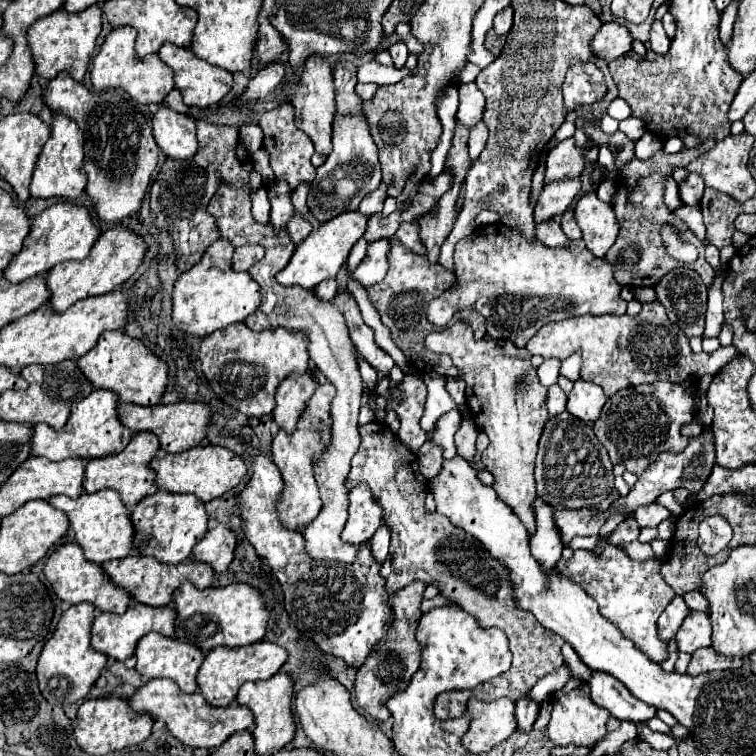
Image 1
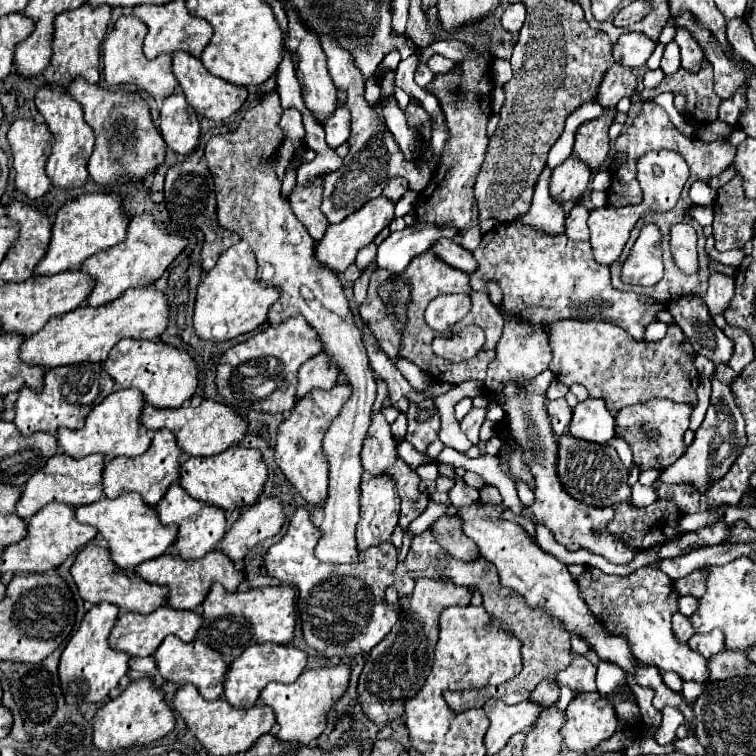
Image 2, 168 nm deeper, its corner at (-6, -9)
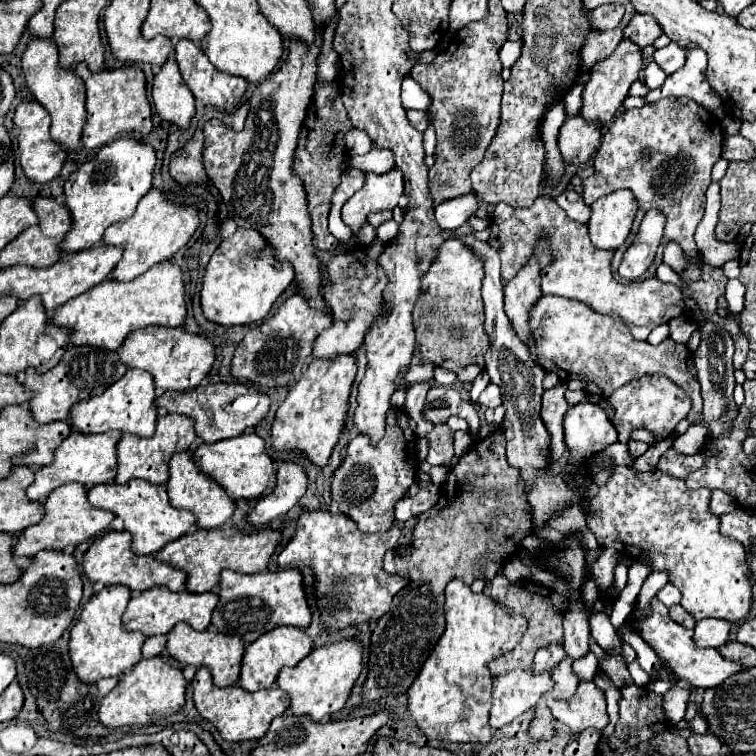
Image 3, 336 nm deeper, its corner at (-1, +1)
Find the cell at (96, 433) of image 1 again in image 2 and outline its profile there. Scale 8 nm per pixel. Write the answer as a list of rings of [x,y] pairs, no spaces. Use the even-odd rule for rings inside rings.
[[[116,389],[112,395],[108,395],[102,403],[98,403],[88,413],[82,429],[78,429],[78,431],[58,429],[58,451],[72,457],[72,459],[82,459],[82,457],[92,455],[92,453],[100,453],[100,455],[106,455],[110,459],[120,457],[120,455],[138,457],[138,455],[146,453],[152,437],[138,421],[142,405],[144,405],[144,399],[142,399],[140,391]]]

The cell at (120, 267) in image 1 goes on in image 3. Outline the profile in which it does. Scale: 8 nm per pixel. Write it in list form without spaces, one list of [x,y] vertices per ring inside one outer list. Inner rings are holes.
[[[151,189],[137,205],[137,211],[131,219],[119,221],[105,231],[103,243],[123,247],[123,259],[113,269],[113,279],[131,281],[135,275],[145,273],[155,263],[171,259],[181,247],[187,245],[195,229],[199,227],[199,209],[195,205],[179,205],[173,203],[161,189]]]

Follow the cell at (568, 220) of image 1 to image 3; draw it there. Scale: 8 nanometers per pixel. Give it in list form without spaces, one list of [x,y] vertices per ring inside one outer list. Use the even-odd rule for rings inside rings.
[[[563,191],[557,197],[557,203],[567,213],[567,217],[571,217],[573,221],[587,223],[591,217],[591,207],[583,201],[583,197],[577,191]]]

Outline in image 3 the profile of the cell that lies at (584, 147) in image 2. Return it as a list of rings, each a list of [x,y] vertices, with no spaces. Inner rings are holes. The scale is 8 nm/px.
[[[621,39],[617,49],[607,59],[603,59],[603,61],[599,61],[599,63],[595,63],[591,67],[591,79],[587,81],[585,91],[583,91],[583,109],[581,109],[581,115],[591,119],[591,121],[599,121],[601,125],[607,125],[613,119],[615,111],[625,101],[631,83],[639,77],[641,67],[643,67],[641,49],[633,41]]]

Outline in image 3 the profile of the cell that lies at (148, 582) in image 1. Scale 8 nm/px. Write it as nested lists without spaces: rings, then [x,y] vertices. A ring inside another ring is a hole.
[[[217,527],[217,529],[197,529],[191,531],[177,541],[165,545],[155,559],[181,569],[187,573],[187,591],[191,593],[205,593],[205,591],[215,591],[219,585],[219,573],[223,569],[233,569],[239,573],[259,573],[267,569],[267,563],[271,555],[275,553],[277,545],[281,543],[281,531],[271,529],[271,527],[259,527],[257,531],[243,531],[235,527]]]

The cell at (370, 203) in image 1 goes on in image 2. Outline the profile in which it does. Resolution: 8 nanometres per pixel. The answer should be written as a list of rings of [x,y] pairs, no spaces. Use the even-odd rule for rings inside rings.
[[[394,177],[394,179],[390,179],[390,181],[388,181],[388,185],[384,187],[382,195],[384,195],[386,199],[390,199],[392,203],[396,203],[396,201],[404,195],[404,191],[406,191],[406,189],[408,189],[406,179],[404,179],[404,177]]]

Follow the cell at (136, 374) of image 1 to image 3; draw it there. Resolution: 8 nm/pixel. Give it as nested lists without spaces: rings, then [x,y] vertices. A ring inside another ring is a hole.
[[[145,327],[133,331],[123,347],[117,351],[119,359],[131,367],[131,369],[143,369],[149,371],[155,379],[155,385],[159,389],[173,389],[173,391],[187,391],[197,387],[211,371],[215,363],[215,345],[197,333],[189,333],[185,329],[171,329],[171,327]]]

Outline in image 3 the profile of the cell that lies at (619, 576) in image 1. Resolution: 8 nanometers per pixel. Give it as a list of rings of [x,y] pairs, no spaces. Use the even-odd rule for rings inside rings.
[[[653,599],[651,607],[653,607],[653,615],[651,617],[639,619],[633,613],[631,619],[629,619],[629,625],[655,649],[655,653],[659,657],[663,657],[667,661],[667,665],[675,671],[677,679],[687,681],[691,687],[713,689],[713,687],[719,687],[727,677],[731,677],[731,675],[735,675],[735,673],[745,669],[739,663],[723,659],[721,653],[715,651],[715,649],[701,649],[701,647],[697,647],[695,641],[693,641],[693,631],[689,631],[683,625],[671,621],[671,617],[667,613],[667,607],[659,599]]]

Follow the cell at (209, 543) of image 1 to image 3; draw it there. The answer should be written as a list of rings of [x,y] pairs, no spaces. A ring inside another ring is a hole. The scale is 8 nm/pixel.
[[[279,461],[277,465],[277,487],[271,495],[251,505],[249,521],[253,525],[265,525],[285,515],[307,491],[307,473],[303,465],[295,461]]]

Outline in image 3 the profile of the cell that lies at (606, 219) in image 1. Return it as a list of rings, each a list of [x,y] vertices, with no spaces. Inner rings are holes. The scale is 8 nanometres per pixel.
[[[613,191],[597,199],[591,205],[593,213],[589,219],[589,237],[599,249],[617,249],[629,237],[635,213],[637,199],[631,191]]]

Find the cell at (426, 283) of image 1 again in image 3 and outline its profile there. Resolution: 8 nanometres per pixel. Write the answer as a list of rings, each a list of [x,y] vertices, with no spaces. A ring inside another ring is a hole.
[[[447,239],[431,269],[423,275],[421,295],[413,309],[413,325],[417,335],[419,353],[435,367],[451,369],[459,375],[461,383],[471,383],[483,369],[483,353],[489,349],[489,341],[483,329],[485,313],[481,301],[483,261],[463,245],[459,239]],[[451,329],[459,329],[461,335],[453,337]]]

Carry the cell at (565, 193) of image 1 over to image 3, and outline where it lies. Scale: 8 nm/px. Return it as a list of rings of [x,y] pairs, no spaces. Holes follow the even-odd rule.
[[[581,113],[567,117],[559,131],[559,149],[563,159],[573,165],[587,163],[601,143],[601,131],[603,127],[597,121],[587,121]]]

